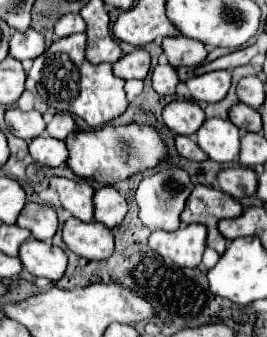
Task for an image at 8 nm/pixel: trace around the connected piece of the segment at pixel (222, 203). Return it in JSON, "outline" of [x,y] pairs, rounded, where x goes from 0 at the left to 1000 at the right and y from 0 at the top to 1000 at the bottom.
{"outline":[[[734,549],[719,579],[697,596],[697,620],[682,626],[682,662],[757,662],[779,680],[779,733],[809,739],[816,757],[846,745],[846,709],[816,685],[816,656],[846,644],[906,638],[899,596],[861,579],[801,561]]]}

